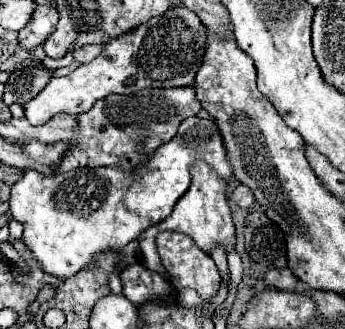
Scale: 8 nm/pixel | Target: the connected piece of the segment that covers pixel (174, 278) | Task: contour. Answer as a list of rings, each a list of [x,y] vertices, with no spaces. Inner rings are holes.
[[[161,232],[157,236],[157,252],[159,252],[161,264],[163,264],[165,270],[169,272],[169,276],[171,276],[171,286],[175,290],[193,288],[193,290],[199,292],[201,298],[211,298],[217,292],[221,278],[219,278],[219,272],[217,272],[215,262],[205,252],[199,252],[197,244],[187,234]]]

